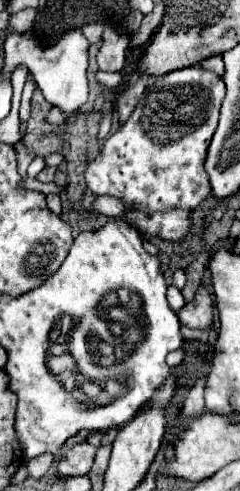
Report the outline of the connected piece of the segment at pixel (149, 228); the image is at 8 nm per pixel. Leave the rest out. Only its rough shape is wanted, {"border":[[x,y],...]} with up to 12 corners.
{"border":[[224,80],[148,84],[84,180],[142,236],[186,240],[210,196]]}

